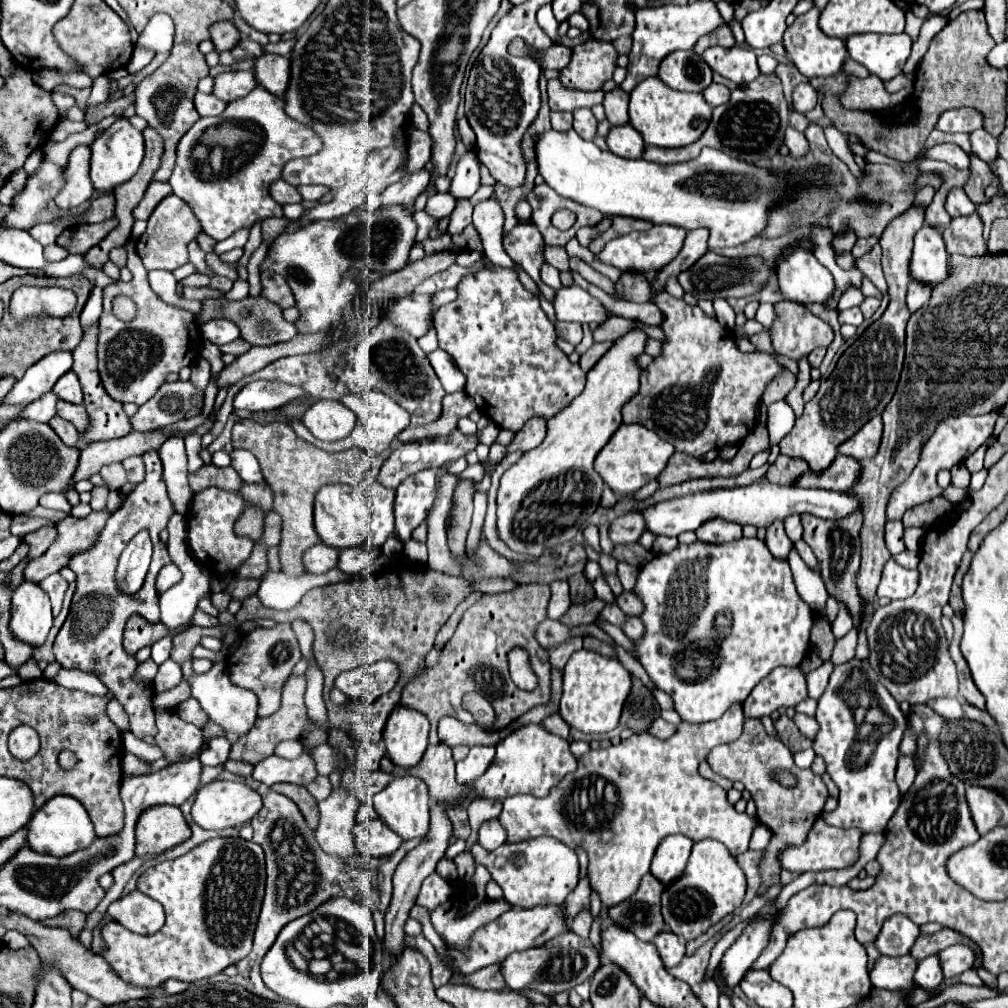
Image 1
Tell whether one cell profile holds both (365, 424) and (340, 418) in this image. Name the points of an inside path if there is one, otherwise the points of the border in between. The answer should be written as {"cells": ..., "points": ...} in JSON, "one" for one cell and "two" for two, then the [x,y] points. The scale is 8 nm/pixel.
{"cells":"two","points":[[312,435],[316,439],[325,442],[339,441],[344,437],[348,437],[355,427],[355,413],[348,409],[341,401]]}

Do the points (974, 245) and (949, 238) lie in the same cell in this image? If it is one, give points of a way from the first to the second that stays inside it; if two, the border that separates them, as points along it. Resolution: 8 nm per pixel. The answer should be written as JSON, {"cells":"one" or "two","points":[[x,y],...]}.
{"cells":"one","points":[[963,244]]}

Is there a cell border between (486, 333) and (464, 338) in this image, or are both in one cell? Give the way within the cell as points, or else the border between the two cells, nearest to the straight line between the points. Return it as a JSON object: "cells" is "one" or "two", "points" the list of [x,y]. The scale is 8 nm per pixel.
{"cells":"one","points":[[475,339]]}

